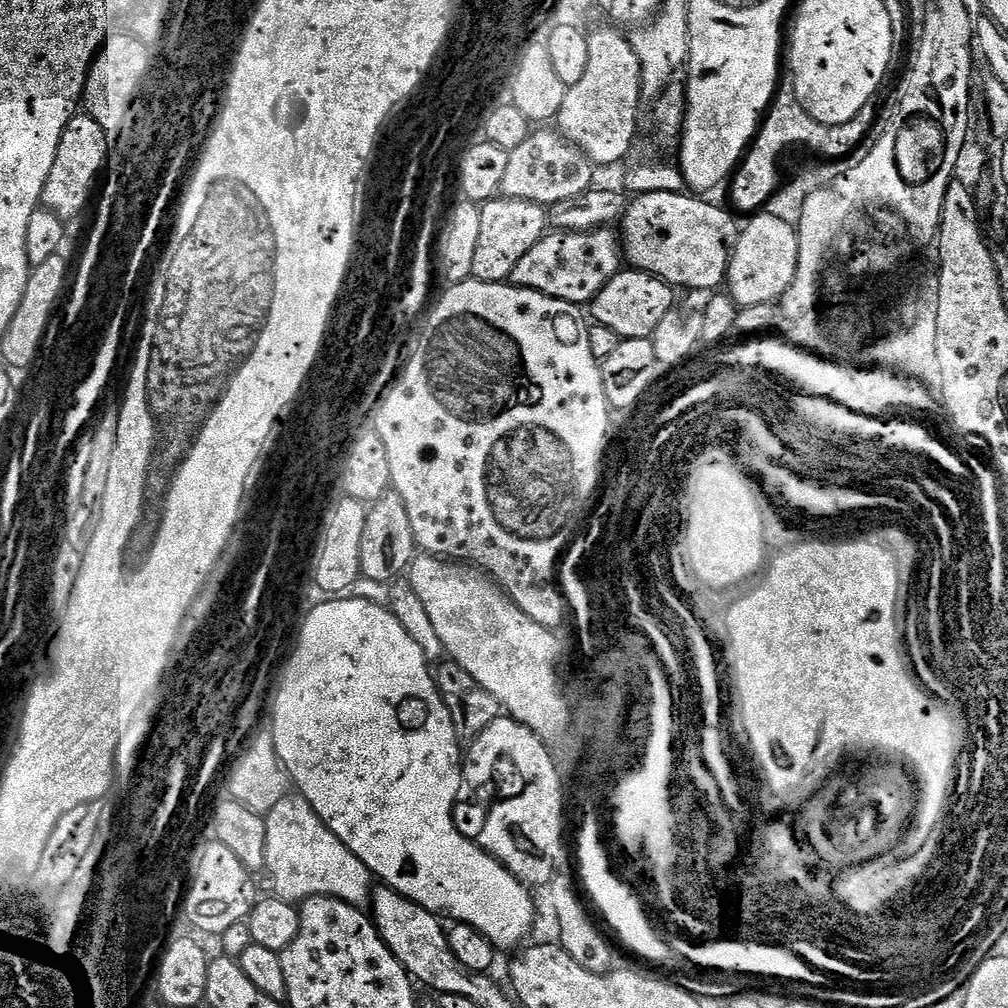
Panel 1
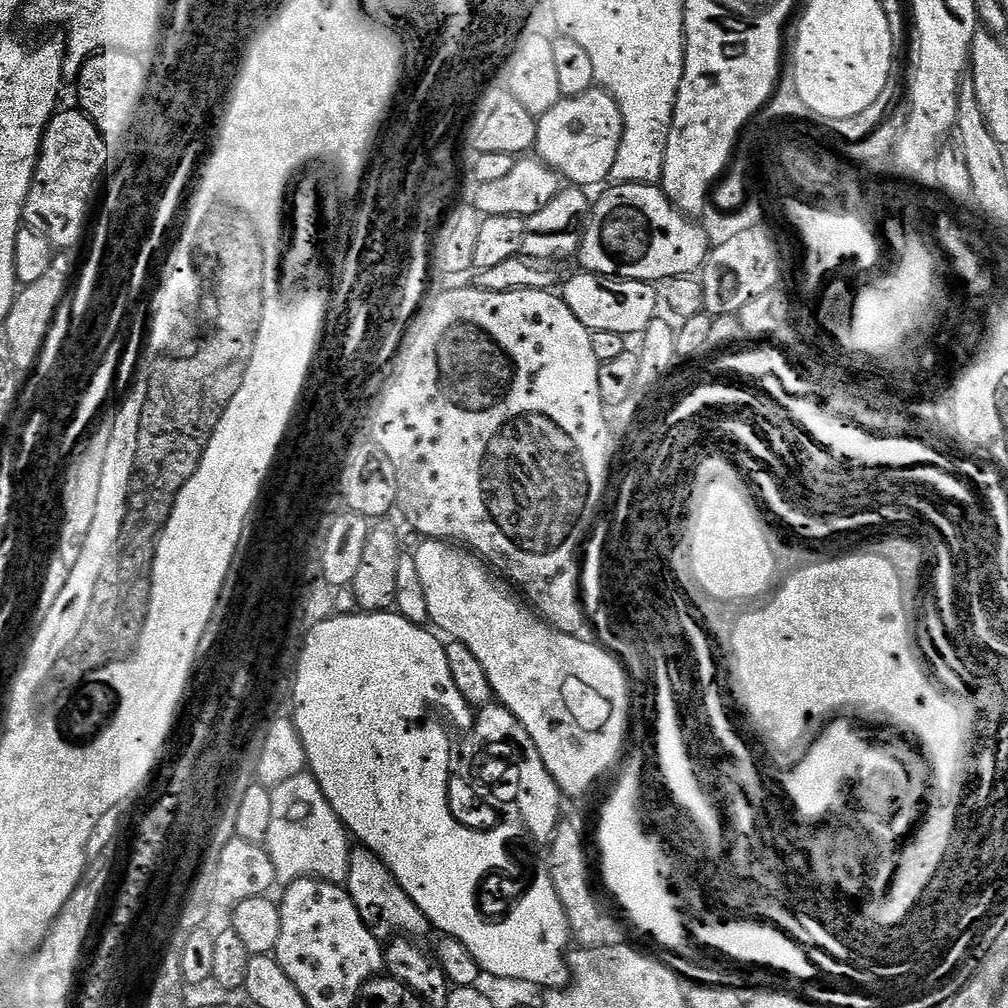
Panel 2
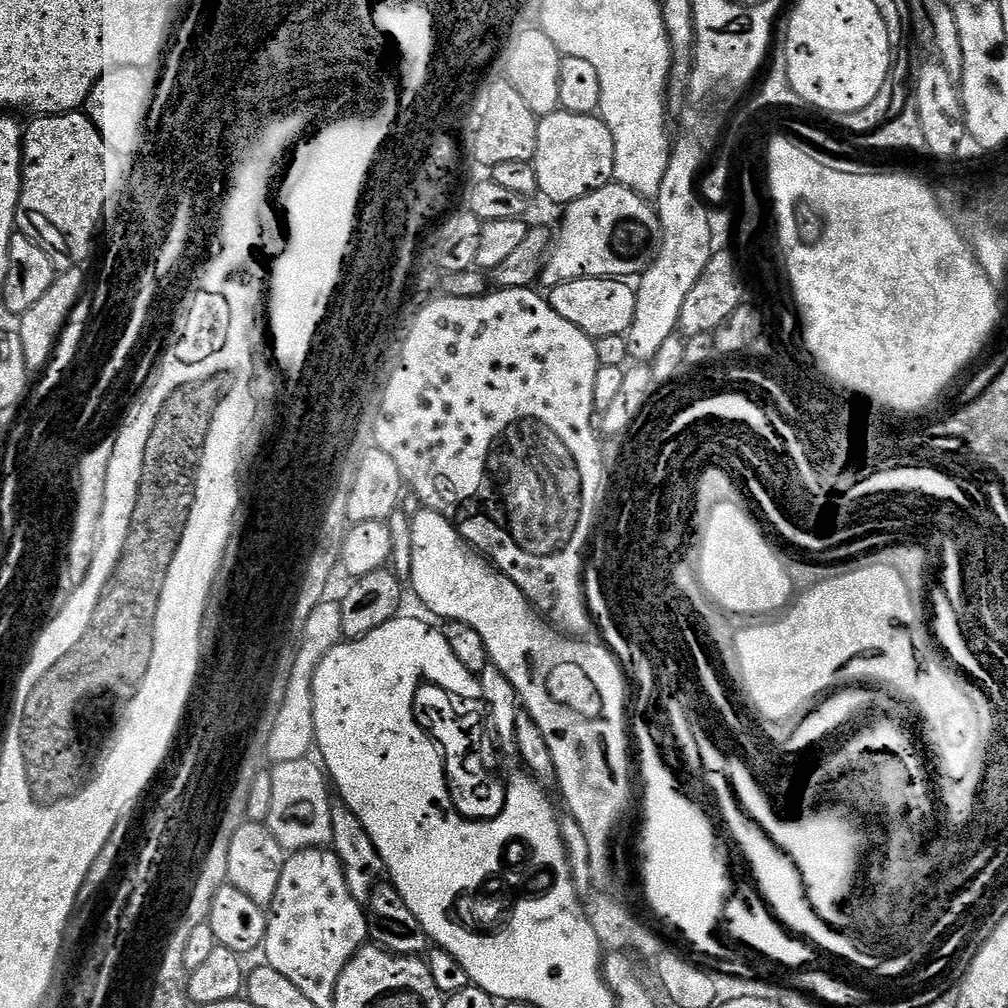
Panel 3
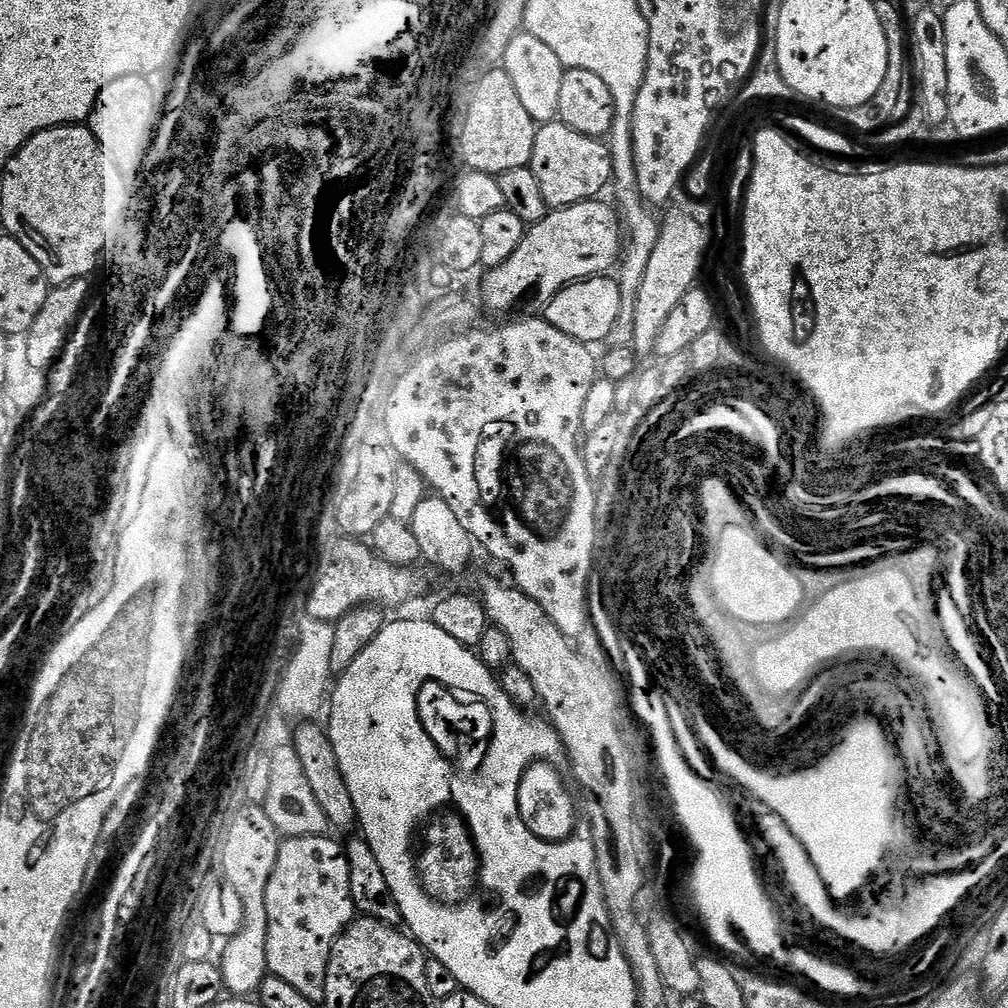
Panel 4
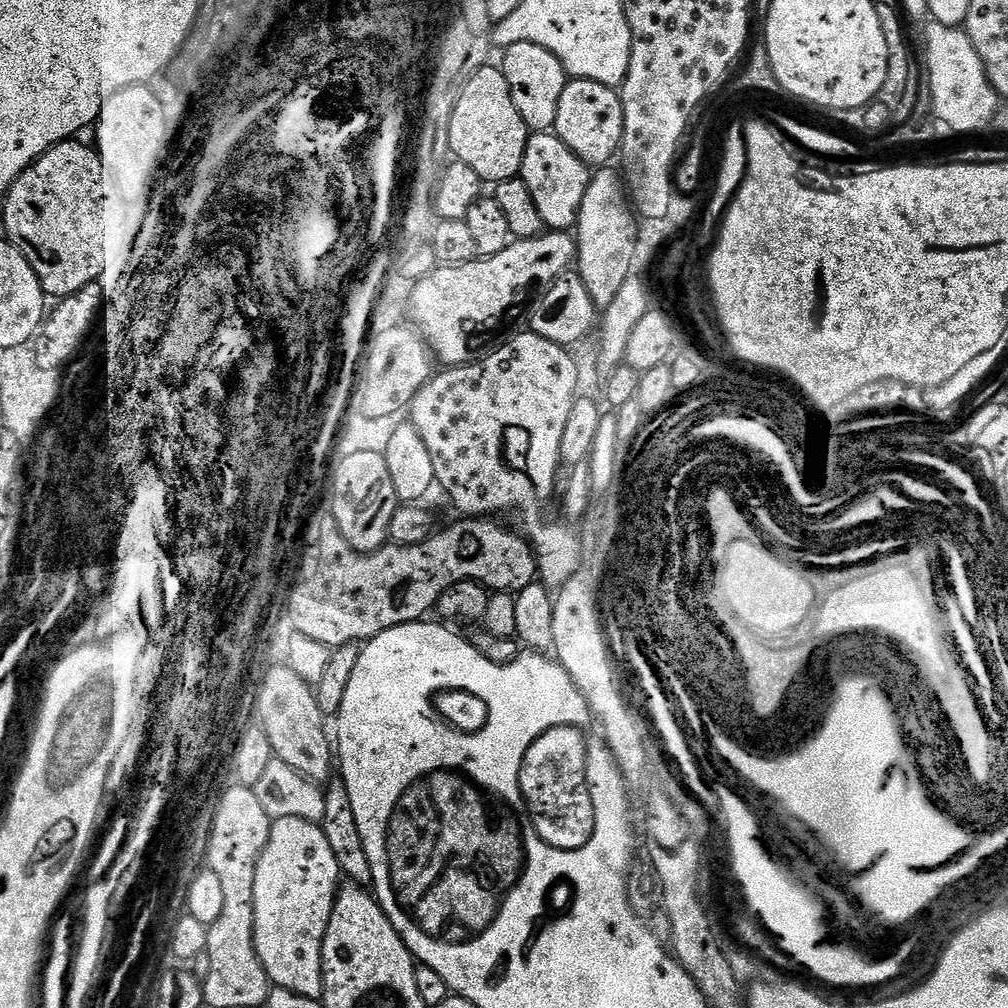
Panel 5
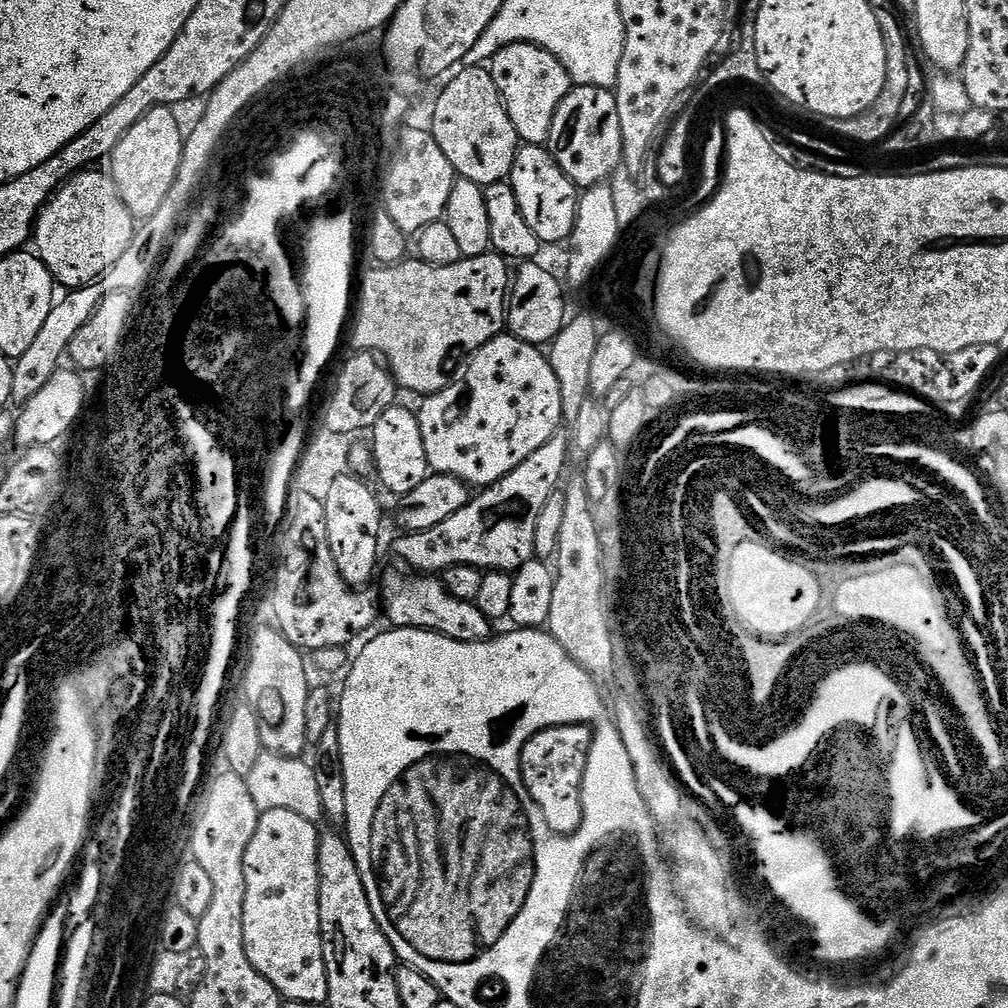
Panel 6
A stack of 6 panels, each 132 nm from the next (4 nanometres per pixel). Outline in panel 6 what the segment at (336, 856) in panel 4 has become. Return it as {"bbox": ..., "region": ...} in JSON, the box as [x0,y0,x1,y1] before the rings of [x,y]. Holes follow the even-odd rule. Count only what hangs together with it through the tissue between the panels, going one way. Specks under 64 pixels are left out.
{"bbox":[242,810,328,1004],"region":[[[270,810],[260,813],[258,830],[254,830],[254,838],[250,838],[250,844],[246,846],[244,855],[244,905],[242,906],[242,934],[244,935],[244,949],[246,958],[250,958],[250,966],[278,990],[278,994],[285,1001],[293,1000],[296,1004],[321,1004],[328,1002],[328,979],[326,978],[326,962],[322,954],[322,934],[320,933],[320,915],[318,914],[318,890],[320,889],[320,879],[318,878],[318,842],[320,835],[317,825],[313,821],[301,818],[298,814],[293,814],[291,810]]]}

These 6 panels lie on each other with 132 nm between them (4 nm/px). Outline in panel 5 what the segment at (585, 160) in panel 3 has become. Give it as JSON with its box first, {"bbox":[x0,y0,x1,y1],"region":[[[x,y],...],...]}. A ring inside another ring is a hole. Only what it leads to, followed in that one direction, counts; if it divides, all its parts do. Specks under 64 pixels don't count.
{"bbox":[519,131,590,232],"region":[[[555,131],[532,132],[529,135],[528,141],[526,142],[526,154],[522,158],[519,179],[526,182],[526,190],[530,190],[530,195],[534,197],[534,203],[538,206],[538,214],[542,214],[542,222],[544,223],[545,229],[553,232],[568,232],[569,230],[575,229],[579,218],[579,208],[582,206],[582,200],[586,195],[588,181],[590,179],[590,168],[589,165],[582,162],[582,158],[578,158],[578,154],[574,154],[574,150],[570,150],[570,146],[566,146],[566,142],[562,142],[562,138],[556,136]]]}

